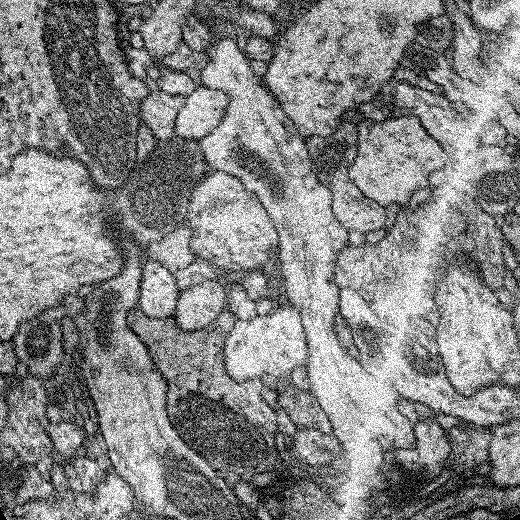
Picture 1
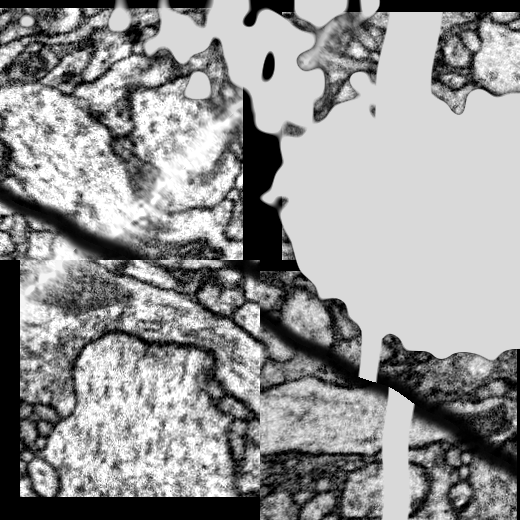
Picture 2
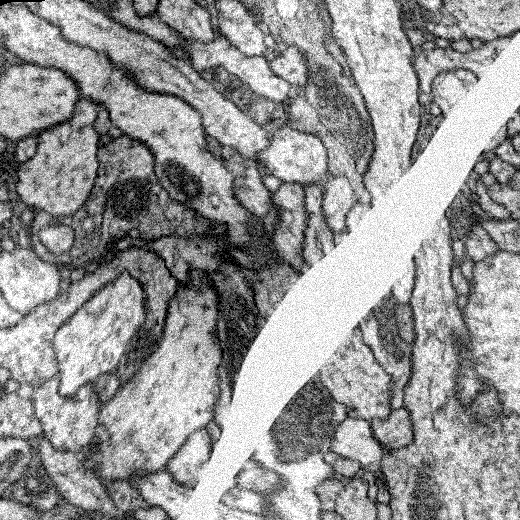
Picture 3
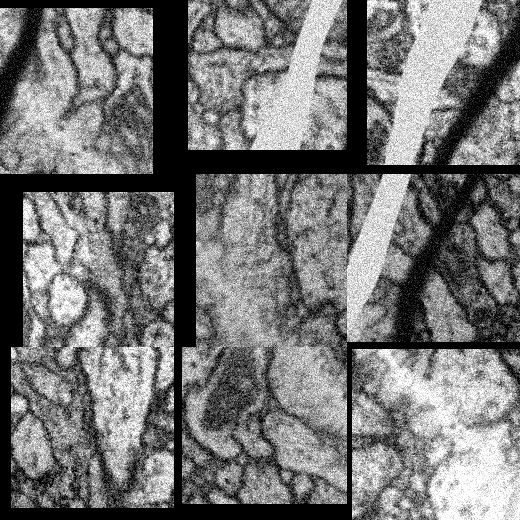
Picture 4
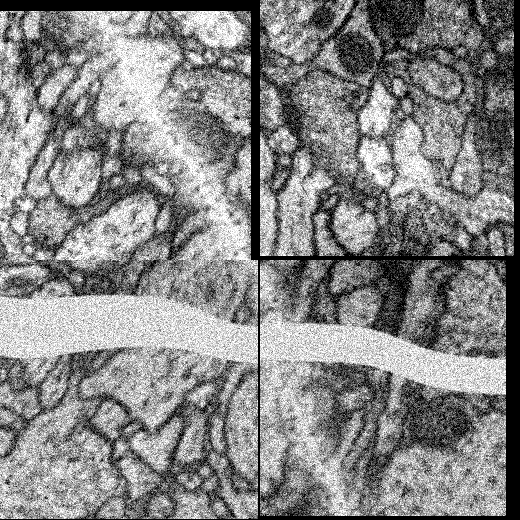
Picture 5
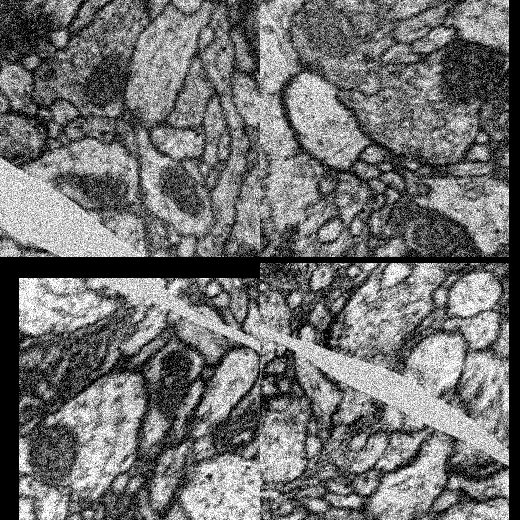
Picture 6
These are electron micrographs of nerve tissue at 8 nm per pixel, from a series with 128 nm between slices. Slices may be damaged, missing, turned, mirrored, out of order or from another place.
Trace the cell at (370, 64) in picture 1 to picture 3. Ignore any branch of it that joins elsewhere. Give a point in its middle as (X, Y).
(147, 421)

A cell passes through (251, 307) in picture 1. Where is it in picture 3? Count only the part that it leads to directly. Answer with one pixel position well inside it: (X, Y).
(289, 240)

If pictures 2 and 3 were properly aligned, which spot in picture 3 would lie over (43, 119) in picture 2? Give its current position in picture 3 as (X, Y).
(90, 467)

